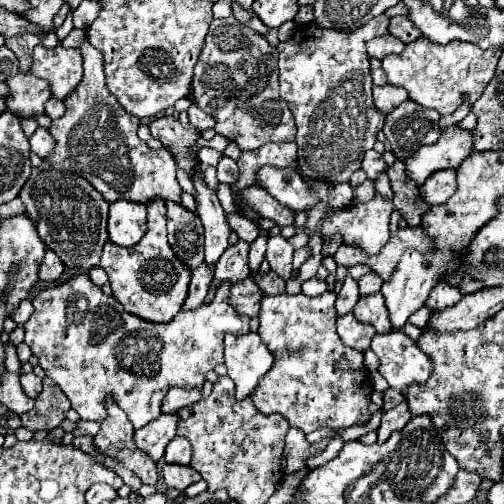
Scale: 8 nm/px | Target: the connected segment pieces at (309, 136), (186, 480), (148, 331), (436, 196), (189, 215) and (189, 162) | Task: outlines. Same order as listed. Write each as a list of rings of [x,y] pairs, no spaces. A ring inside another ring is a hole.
[[[379,15],[367,25],[355,31],[333,31],[325,27],[297,25],[293,37],[277,45],[279,51],[279,95],[289,103],[297,125],[297,161],[303,175],[311,179],[323,179],[329,183],[345,183],[361,167],[365,151],[369,151],[377,141],[377,131],[383,129],[385,115],[379,113],[371,99],[371,75],[369,75],[369,55],[365,53],[365,43],[387,35],[389,19]]]
[[[165,463],[165,467],[163,467],[163,479],[165,479],[165,483],[169,487],[175,487],[175,489],[183,491],[191,483],[201,481],[201,475],[195,469],[191,469],[189,465],[187,467],[179,467],[175,463]]]
[[[73,275],[63,283],[49,285],[35,293],[35,311],[23,325],[25,343],[39,359],[43,371],[55,379],[55,383],[69,397],[71,407],[81,419],[103,421],[103,399],[105,395],[113,395],[133,427],[141,429],[161,415],[161,401],[171,387],[203,387],[207,373],[223,363],[223,337],[227,333],[249,333],[249,317],[239,315],[229,303],[229,291],[231,281],[223,281],[215,291],[213,301],[203,303],[197,309],[179,311],[179,315],[175,315],[175,319],[169,323],[147,323],[145,319],[127,313],[111,295],[105,295],[101,287],[89,279],[89,275]]]
[[[451,169],[435,171],[425,181],[425,185],[419,187],[419,191],[421,191],[421,197],[431,205],[445,203],[455,191],[455,171],[451,171]]]
[[[181,203],[165,205],[169,243],[175,255],[195,269],[203,261],[203,223],[199,223],[197,213],[185,209]]]
[[[169,115],[153,119],[149,123],[149,129],[155,139],[159,139],[165,147],[171,147],[171,151],[177,157],[179,167],[185,169],[187,175],[191,175],[197,163],[197,155],[189,153],[187,147],[195,143],[199,133],[191,125],[181,125],[175,117],[169,117]]]

